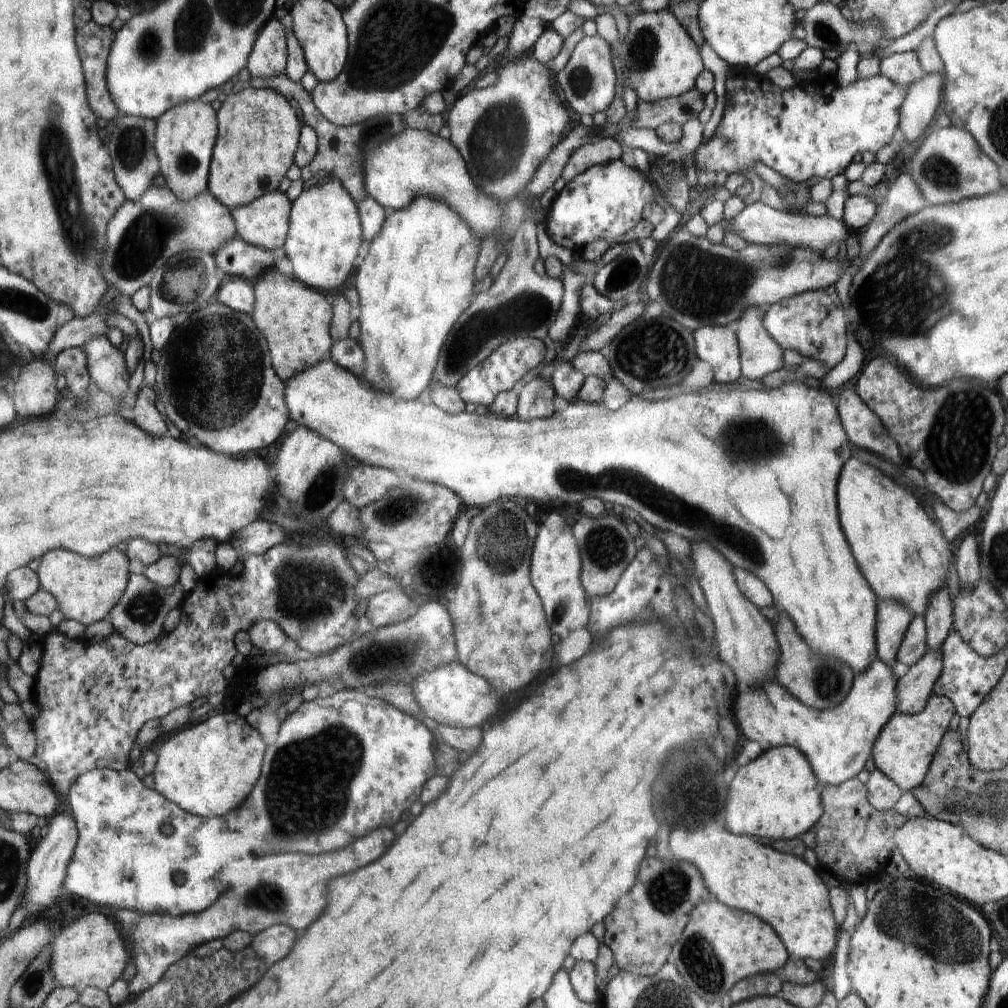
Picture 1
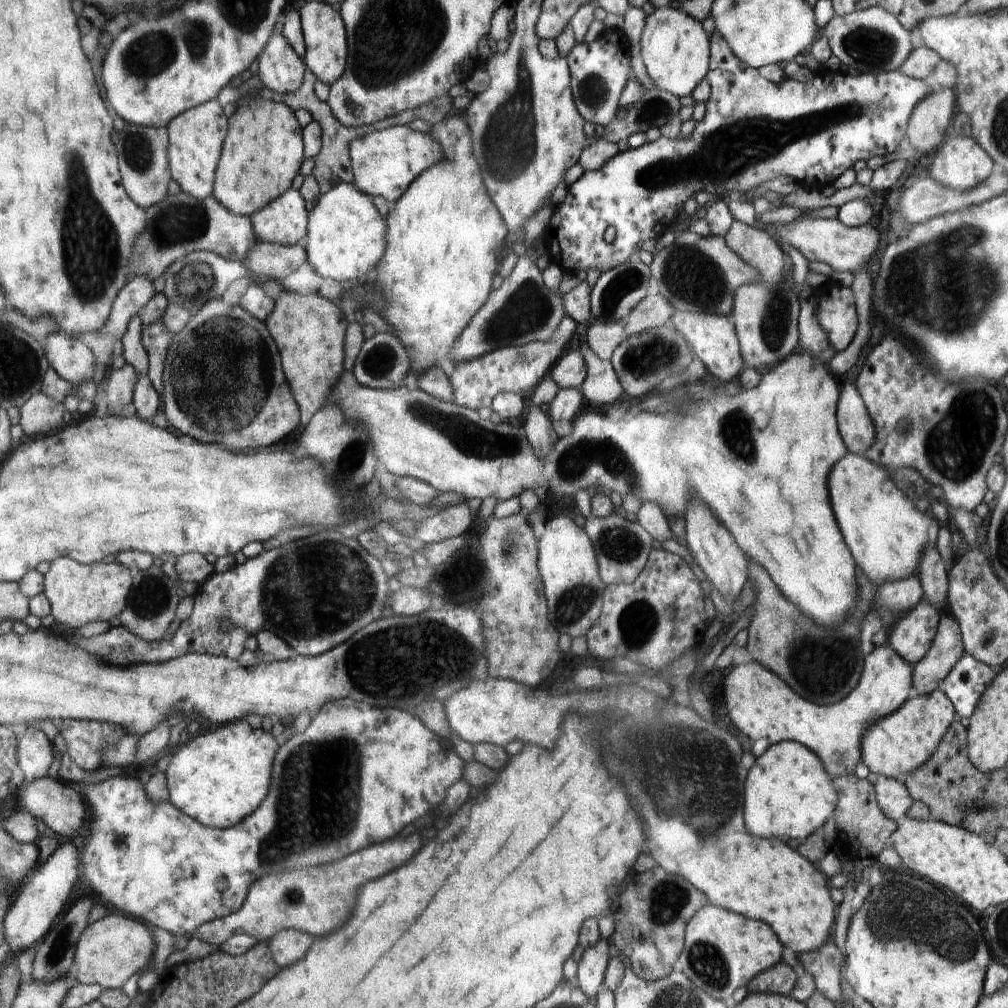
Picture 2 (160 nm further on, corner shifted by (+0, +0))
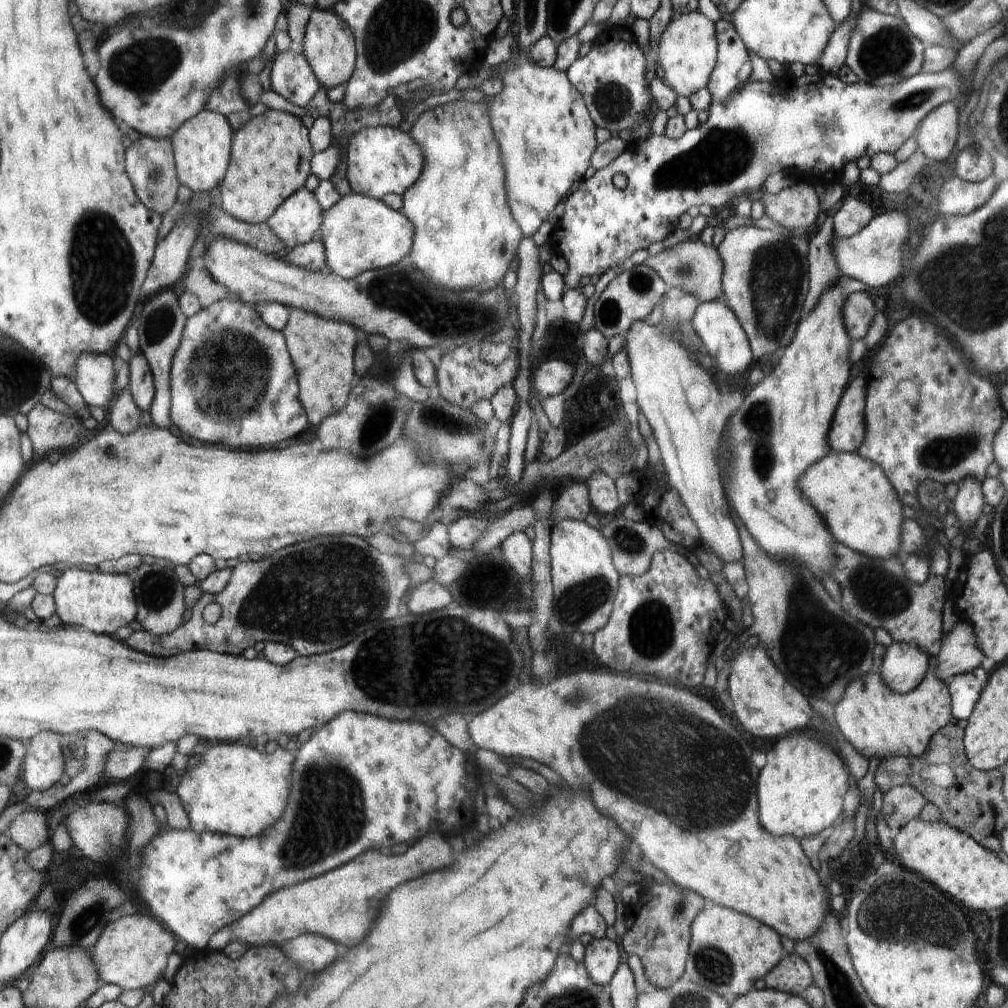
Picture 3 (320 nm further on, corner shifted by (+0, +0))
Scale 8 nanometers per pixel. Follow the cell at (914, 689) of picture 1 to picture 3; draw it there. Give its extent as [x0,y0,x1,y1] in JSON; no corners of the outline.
[932,617,984,682]

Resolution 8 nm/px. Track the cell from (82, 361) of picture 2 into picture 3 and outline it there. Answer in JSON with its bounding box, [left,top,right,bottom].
[74,354,115,421]

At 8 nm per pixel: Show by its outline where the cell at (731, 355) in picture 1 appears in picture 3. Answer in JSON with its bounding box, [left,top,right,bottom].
[689,300,754,376]

